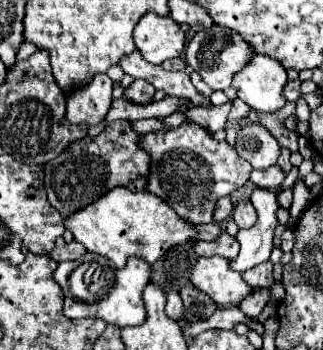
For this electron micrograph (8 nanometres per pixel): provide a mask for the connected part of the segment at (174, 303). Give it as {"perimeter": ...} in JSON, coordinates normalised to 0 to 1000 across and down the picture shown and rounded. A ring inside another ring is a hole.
{"perimeter":[[[523,834],[517,840],[517,874],[511,874],[511,897],[536,914],[560,914],[567,909],[567,863],[560,846],[548,834]]]}

